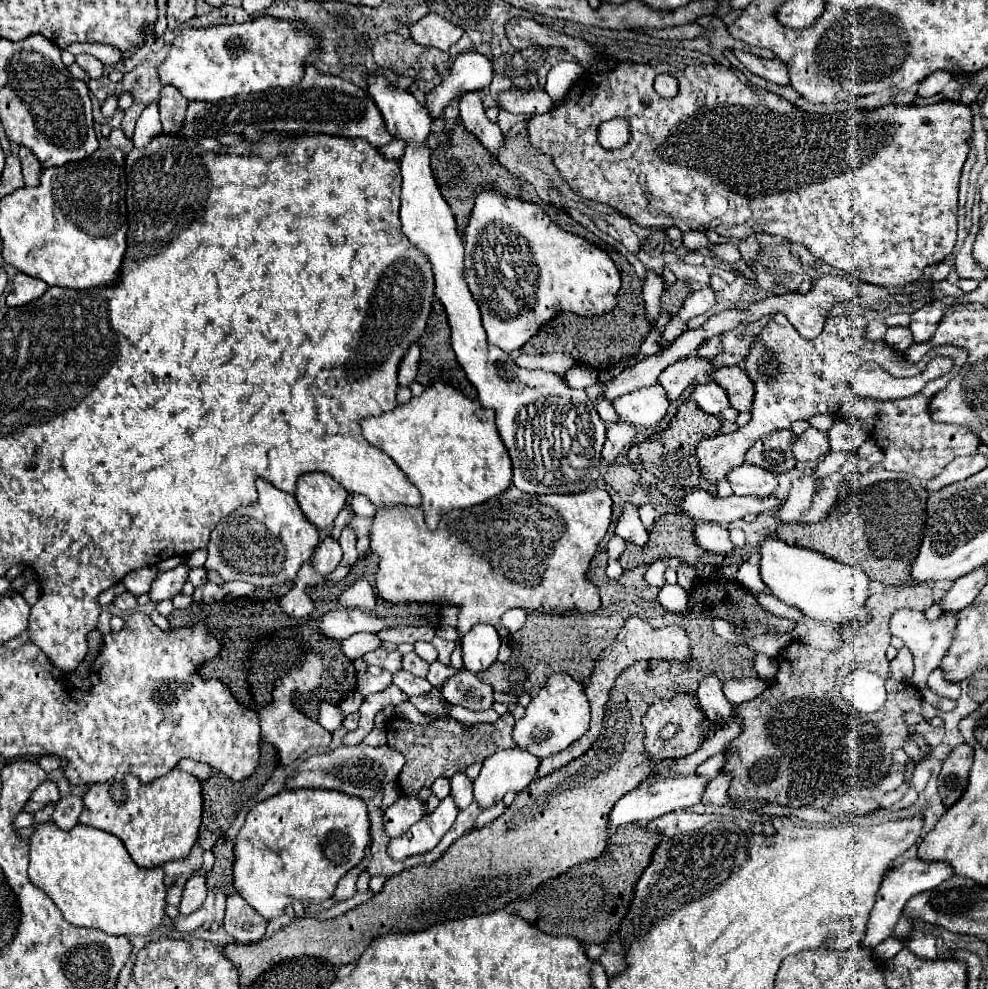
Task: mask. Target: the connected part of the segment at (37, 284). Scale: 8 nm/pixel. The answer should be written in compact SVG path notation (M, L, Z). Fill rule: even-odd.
M17 272L13 280L13 290L7 294L7 306L23 306L31 300L37 300L45 294L49 286L43 280L37 280L33 276L27 276L23 272Z

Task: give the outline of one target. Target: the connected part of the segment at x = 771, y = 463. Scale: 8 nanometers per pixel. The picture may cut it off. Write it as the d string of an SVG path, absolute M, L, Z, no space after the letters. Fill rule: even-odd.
M775 430L773 434L759 438L747 450L747 462L757 464L773 474L789 472L797 464L791 452L791 446L795 440L797 440L797 434L793 434L791 430Z

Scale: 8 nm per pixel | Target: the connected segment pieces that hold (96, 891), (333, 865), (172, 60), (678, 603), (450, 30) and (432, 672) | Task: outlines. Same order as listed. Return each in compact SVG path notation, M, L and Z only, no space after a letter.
M43 822L29 838L29 880L39 890L43 890L53 904L63 912L63 918L73 926L85 928L99 928L107 934L115 936L145 936L151 930L157 930L165 918L165 894L167 888L163 884L163 868L155 870L141 870L129 852L125 850L123 842L109 832L95 830L85 824L77 824L73 830L61 830L53 822Z
M303 788L303 790L283 790L263 802L259 802L257 806L251 808L251 812L247 814L247 820L237 836L237 842L235 842L235 888L237 892L267 920L275 918L275 916L281 916L283 914L283 908L285 906L291 906L293 900L301 900L301 902L323 902L327 898L331 898L333 890L335 890L335 884L339 882L339 878L343 874L347 874L351 868L355 868L361 860L363 860L363 854L367 850L367 846L371 846L371 840L373 840L373 834L371 834L371 822L369 822L369 812L367 812L367 804L365 800L357 798L357 796L349 796L349 794L343 794L343 792L337 792L337 790L313 790L313 788Z
M257 18L245 24L227 24L213 28L185 28L175 38L167 58L157 68L157 78L161 86L175 86L187 100L217 102L233 98L247 92L263 92L267 88L289 88L303 78L303 58L311 54L317 46L317 40L309 30L299 30L301 24L275 20L275 18Z
M665 584L659 592L659 602L669 612L683 612L687 608L687 592L679 584Z
M427 14L419 22L415 22L409 30L417 44L439 50L449 50L463 36L463 30L459 26L453 26L451 22L447 22L437 14Z
M433 662L433 664L429 666L427 680L429 680L433 686L441 686L449 676L453 676L453 674L457 674L457 672L459 672L459 670L453 670L453 668L449 668L449 666L441 664L441 662Z

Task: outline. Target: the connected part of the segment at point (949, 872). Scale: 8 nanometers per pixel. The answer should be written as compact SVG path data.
M907 860L905 864L897 866L895 870L891 870L885 880L883 880L883 886L879 888L877 892L877 902L875 902L875 908L871 912L871 918L869 918L869 924L867 924L867 932L861 940L861 948L875 948L879 942L887 940L891 936L891 930L895 928L897 920L901 918L903 914L903 908L907 904L907 900L915 894L921 894L925 890L931 890L933 886L939 886L943 880L951 878L955 872L953 868L947 864L947 862L925 862L925 860Z

